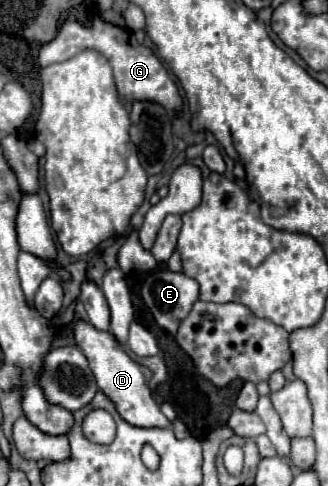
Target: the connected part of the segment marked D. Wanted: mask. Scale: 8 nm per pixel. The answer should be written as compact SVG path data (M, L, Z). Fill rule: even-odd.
M75 321L71 325L71 333L73 333L73 339L77 343L77 347L85 353L87 361L89 361L89 367L95 375L95 381L99 385L99 389L111 399L115 401L117 405L117 411L119 415L135 425L135 427L169 427L171 423L167 421L167 417L161 413L159 405L155 403L153 395L151 395L151 389L147 385L147 377L141 369L139 363L135 363L127 351L123 349L123 345L115 339L113 333L109 331L99 331L95 329L91 323L87 321Z

